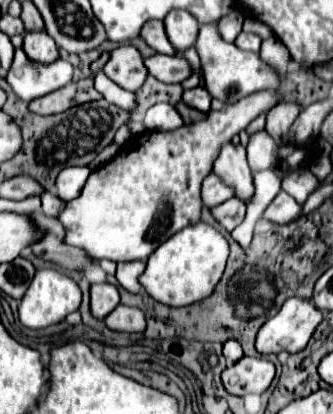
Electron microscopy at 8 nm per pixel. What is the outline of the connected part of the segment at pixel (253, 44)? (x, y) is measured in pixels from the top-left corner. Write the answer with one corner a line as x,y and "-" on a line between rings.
241,32
235,40
235,46
241,48
241,50
249,50
249,52
259,52
259,46
261,46
261,38
255,36
255,34
245,34

